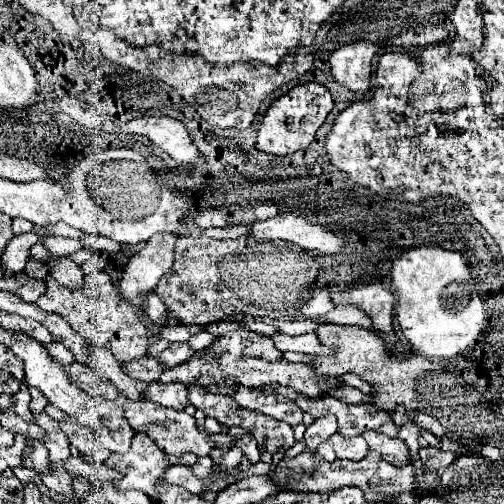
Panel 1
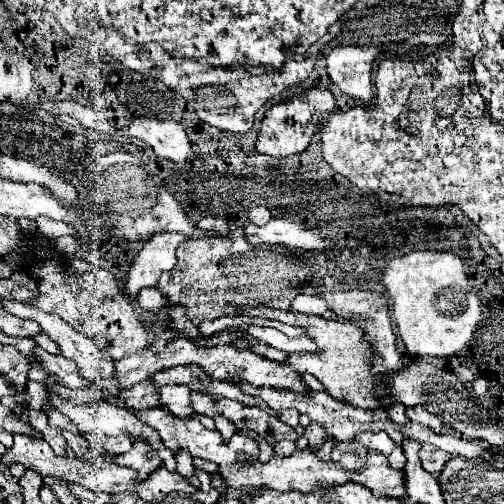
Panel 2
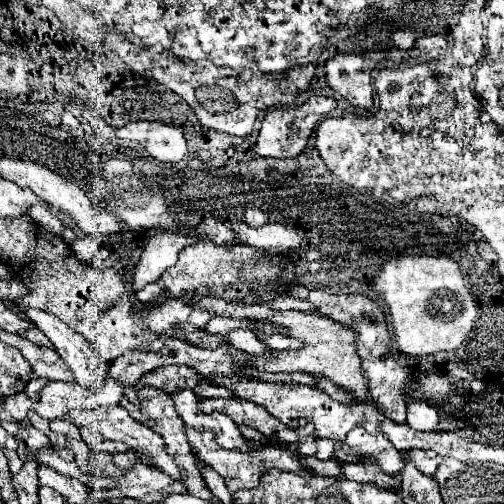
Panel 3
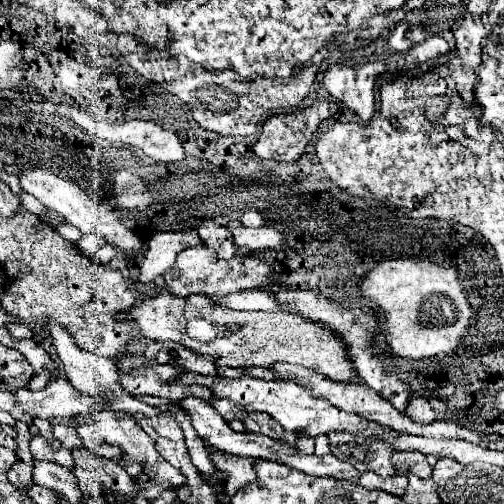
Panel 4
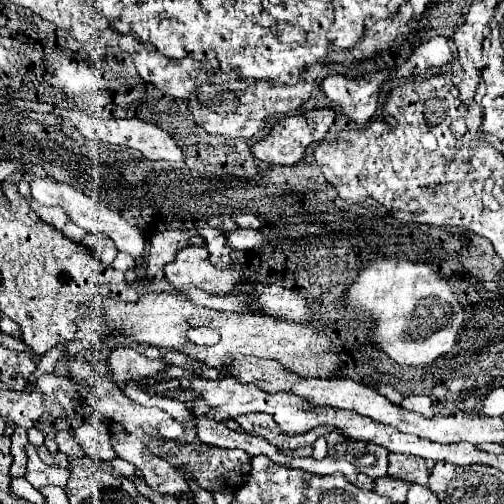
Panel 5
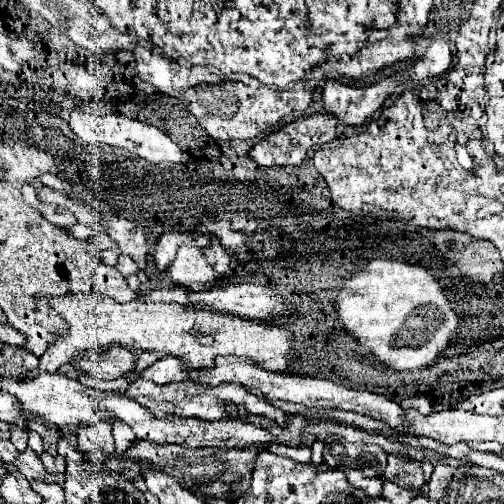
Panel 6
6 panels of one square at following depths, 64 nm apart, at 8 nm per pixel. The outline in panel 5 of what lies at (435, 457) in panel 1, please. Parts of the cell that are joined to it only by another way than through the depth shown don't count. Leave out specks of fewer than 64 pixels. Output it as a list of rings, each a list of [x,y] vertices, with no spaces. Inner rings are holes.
[[[390,454],[388,476],[402,478],[402,480],[408,480],[408,482],[428,484],[430,470],[426,466],[426,460],[420,458],[420,456],[412,456],[412,454]]]

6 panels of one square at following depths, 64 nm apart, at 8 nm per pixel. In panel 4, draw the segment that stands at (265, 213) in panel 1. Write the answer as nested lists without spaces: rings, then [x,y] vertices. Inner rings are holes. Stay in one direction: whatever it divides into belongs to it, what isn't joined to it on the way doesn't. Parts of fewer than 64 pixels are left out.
[[[248,210],[242,216],[242,224],[246,227],[259,228],[265,225],[265,220],[256,210]]]

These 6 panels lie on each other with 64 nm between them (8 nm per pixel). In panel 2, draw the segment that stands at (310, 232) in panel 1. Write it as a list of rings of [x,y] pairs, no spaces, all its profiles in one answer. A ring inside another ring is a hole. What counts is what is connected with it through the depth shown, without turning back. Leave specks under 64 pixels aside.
[[[272,218],[266,226],[246,224],[244,236],[252,244],[282,244],[302,250],[326,250],[332,246],[332,240],[322,238],[318,230],[310,230],[300,222],[288,218]]]

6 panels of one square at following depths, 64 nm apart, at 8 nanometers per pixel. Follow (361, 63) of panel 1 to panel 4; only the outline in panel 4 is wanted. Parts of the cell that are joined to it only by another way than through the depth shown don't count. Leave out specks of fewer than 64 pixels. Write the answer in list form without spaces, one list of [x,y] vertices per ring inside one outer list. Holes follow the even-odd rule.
[[[336,62],[326,70],[324,86],[338,102],[354,110],[362,120],[370,120],[374,114],[374,86],[380,70],[382,74],[386,72],[384,62]]]

